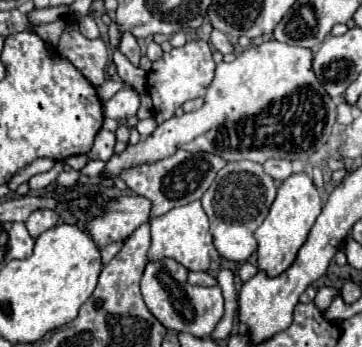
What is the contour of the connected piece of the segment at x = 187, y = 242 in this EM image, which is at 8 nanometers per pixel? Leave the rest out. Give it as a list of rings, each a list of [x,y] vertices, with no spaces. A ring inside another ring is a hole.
[[[192,201],[184,207],[176,207],[168,211],[166,215],[154,217],[150,227],[152,227],[152,245],[148,249],[148,261],[154,263],[170,257],[182,263],[188,271],[216,271],[220,267],[220,253],[214,247],[208,217],[200,201]]]

